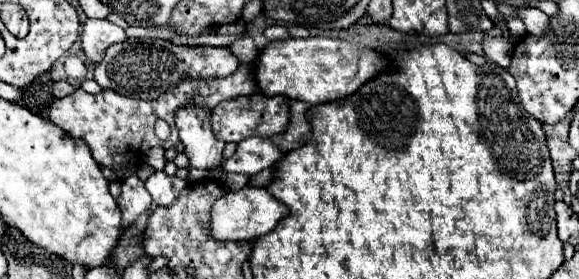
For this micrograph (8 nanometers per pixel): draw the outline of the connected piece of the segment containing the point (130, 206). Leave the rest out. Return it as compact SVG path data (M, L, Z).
M134 174L126 180L122 180L122 194L116 200L120 210L122 210L122 234L124 230L142 214L150 208L152 198L144 190L144 182Z

